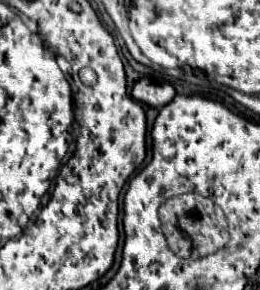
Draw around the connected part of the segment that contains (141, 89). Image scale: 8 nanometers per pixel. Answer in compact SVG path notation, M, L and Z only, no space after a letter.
M140 77L134 87L132 87L132 97L140 103L146 103L150 107L164 107L166 103L172 101L172 97L176 95L174 87L168 83L156 83L150 77Z

